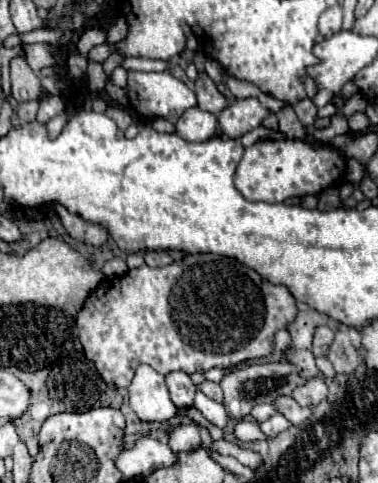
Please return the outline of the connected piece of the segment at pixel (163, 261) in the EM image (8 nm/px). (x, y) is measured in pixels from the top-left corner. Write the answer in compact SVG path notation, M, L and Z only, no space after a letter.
M147 251L143 257L145 257L145 263L149 267L163 267L163 265L169 265L173 261L167 251Z

